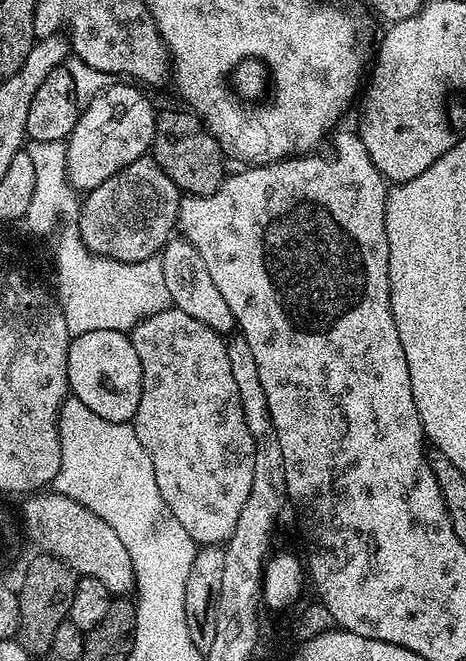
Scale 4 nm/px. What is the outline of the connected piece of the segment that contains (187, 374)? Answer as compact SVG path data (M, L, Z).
M173 306L147 316L131 329L130 335L144 375L142 398L138 398L136 417L130 423L138 434L138 442L142 442L146 454L150 454L154 482L158 482L158 494L164 500L167 515L172 515L171 519L190 534L196 545L223 545L234 534L238 514L242 514L242 505L250 495L256 445L250 430L246 430L238 386L234 374L230 374L225 337Z

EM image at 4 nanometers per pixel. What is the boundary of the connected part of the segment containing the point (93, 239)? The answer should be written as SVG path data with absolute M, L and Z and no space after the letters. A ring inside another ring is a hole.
M141 158L118 170L102 186L83 197L76 217L76 231L80 234L80 243L94 256L118 262L142 262L151 256L160 256L164 245L174 236L178 224L182 193L176 183L156 165L151 158Z

